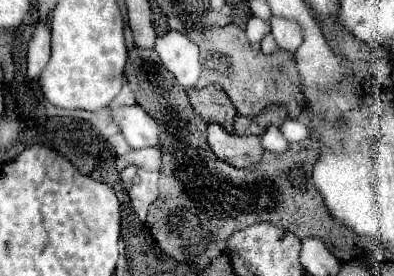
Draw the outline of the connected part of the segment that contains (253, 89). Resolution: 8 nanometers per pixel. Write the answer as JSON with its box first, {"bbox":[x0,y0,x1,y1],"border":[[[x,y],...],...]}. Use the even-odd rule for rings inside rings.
{"bbox":[189,23,305,119],"border":[[[229,23],[221,29],[211,31],[189,31],[189,39],[193,39],[201,49],[201,77],[197,81],[197,89],[203,89],[211,83],[223,87],[229,95],[231,103],[235,105],[239,115],[253,117],[269,105],[283,105],[287,109],[287,117],[297,119],[299,113],[305,109],[305,95],[301,85],[301,75],[293,57],[285,55],[283,51],[275,51],[273,55],[261,55],[261,51],[253,51],[245,31],[239,29],[235,23]]]}

